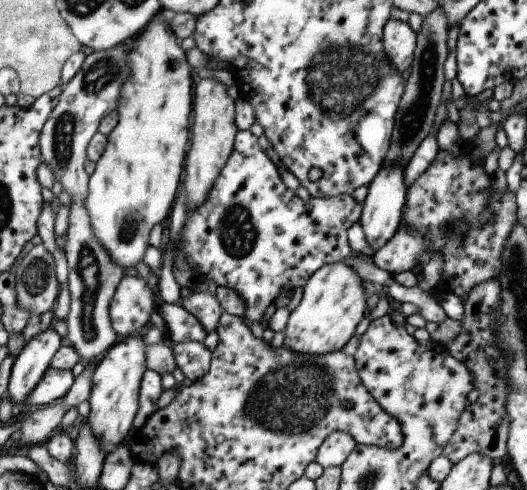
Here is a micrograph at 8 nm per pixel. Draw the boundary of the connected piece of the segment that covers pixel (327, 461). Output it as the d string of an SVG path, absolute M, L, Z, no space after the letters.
M333 431L318 446L314 462L322 468L338 467L353 450L356 442L343 431Z

